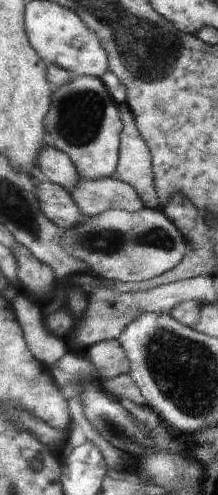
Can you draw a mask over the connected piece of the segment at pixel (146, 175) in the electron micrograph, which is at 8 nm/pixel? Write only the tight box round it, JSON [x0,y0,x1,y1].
[114,102,161,208]

